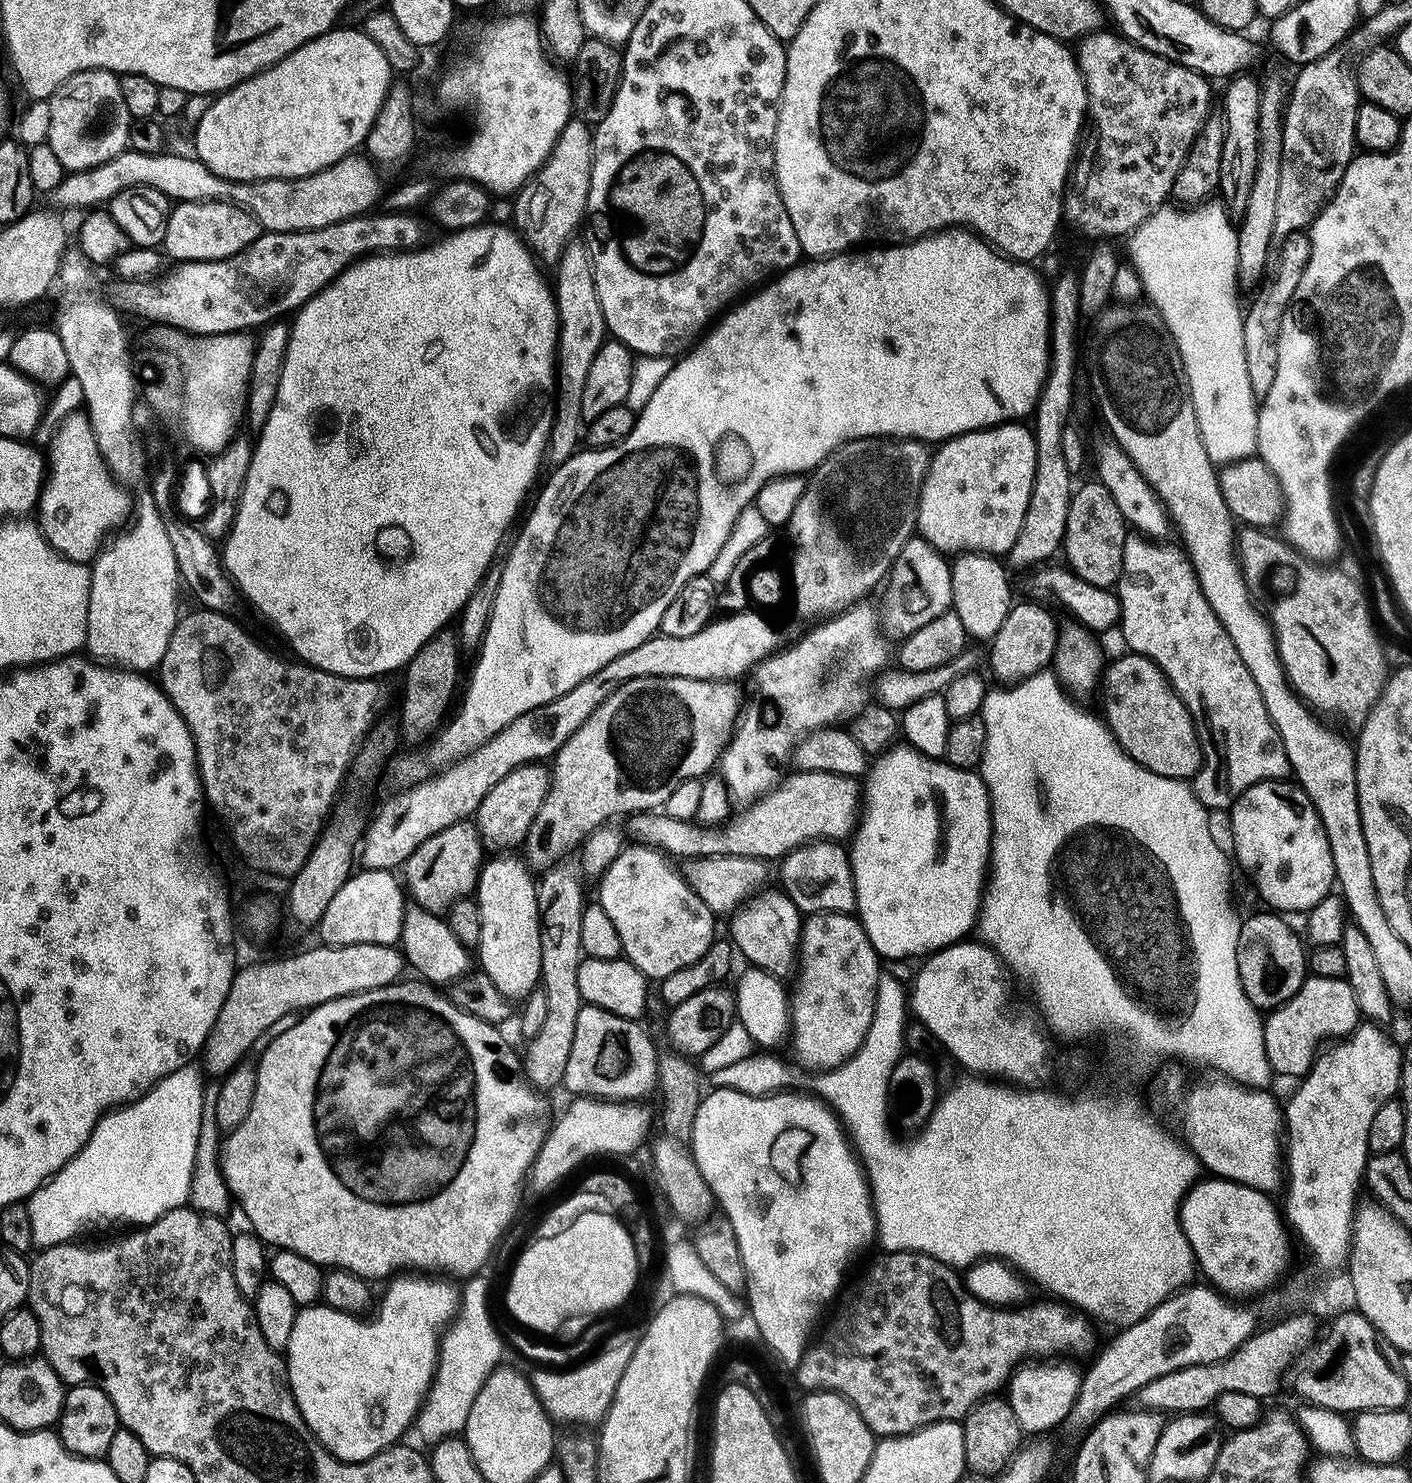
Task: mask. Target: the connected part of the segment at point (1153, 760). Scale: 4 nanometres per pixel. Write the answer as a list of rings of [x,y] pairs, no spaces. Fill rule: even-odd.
[[[1127,654],[1109,663],[1102,673],[1102,693],[1104,692],[1103,719],[1108,725],[1112,737],[1122,746],[1122,750],[1134,762],[1138,762],[1146,770],[1154,774],[1162,774],[1166,778],[1191,781],[1204,765],[1204,745],[1202,737],[1196,732],[1196,724],[1182,698],[1172,689],[1164,676],[1163,670],[1150,658]]]

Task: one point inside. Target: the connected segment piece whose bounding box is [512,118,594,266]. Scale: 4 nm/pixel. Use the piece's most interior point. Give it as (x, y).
(548, 208)

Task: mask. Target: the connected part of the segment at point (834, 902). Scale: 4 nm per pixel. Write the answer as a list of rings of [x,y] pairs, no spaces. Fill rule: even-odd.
[[[822,840],[803,844],[783,857],[778,867],[784,875],[783,891],[787,892],[794,906],[798,906],[801,913],[847,912],[852,914],[857,911],[852,857],[843,843]]]

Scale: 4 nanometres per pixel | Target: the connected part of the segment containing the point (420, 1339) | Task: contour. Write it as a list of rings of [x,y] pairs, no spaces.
[[[424,1274],[397,1275],[387,1281],[388,1289],[381,1300],[379,1297],[378,1311],[371,1318],[351,1316],[327,1306],[304,1306],[297,1311],[286,1349],[288,1382],[306,1426],[326,1451],[349,1462],[369,1460],[413,1427],[436,1373],[442,1330],[452,1323],[460,1307],[460,1292],[452,1284]]]

